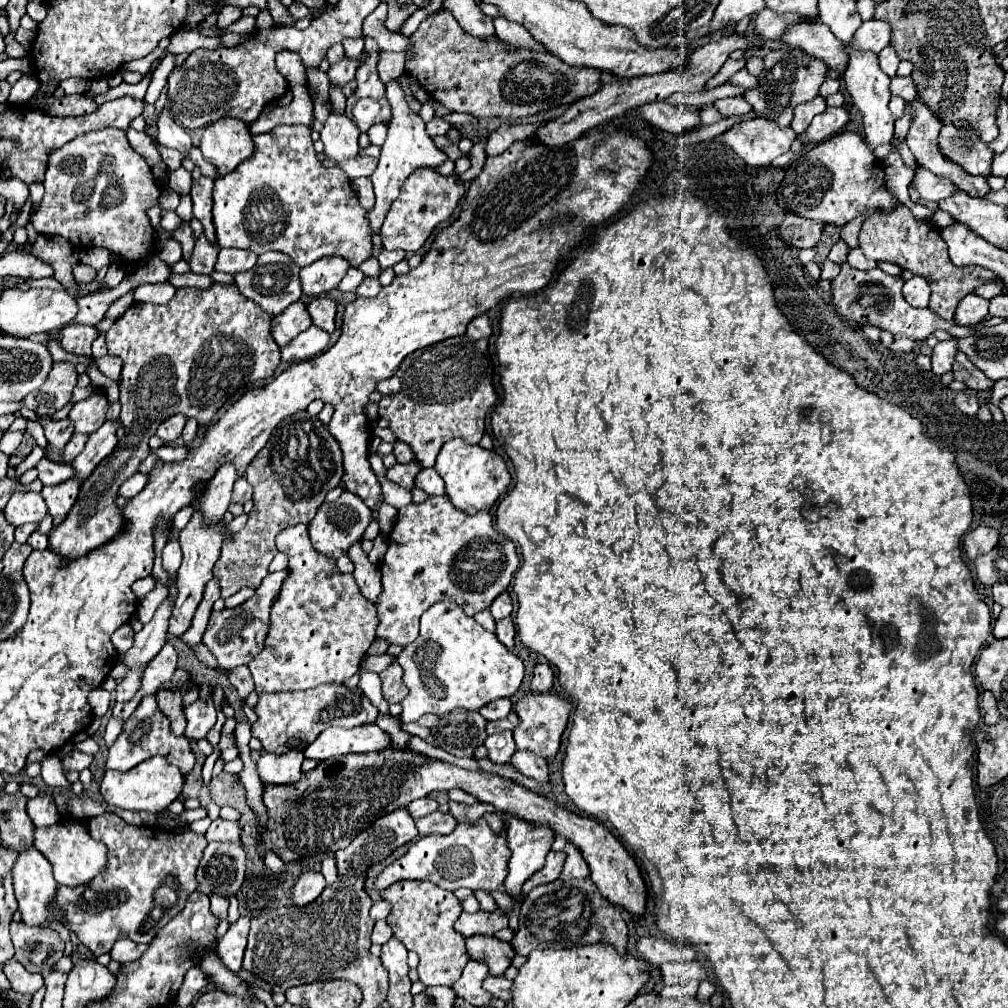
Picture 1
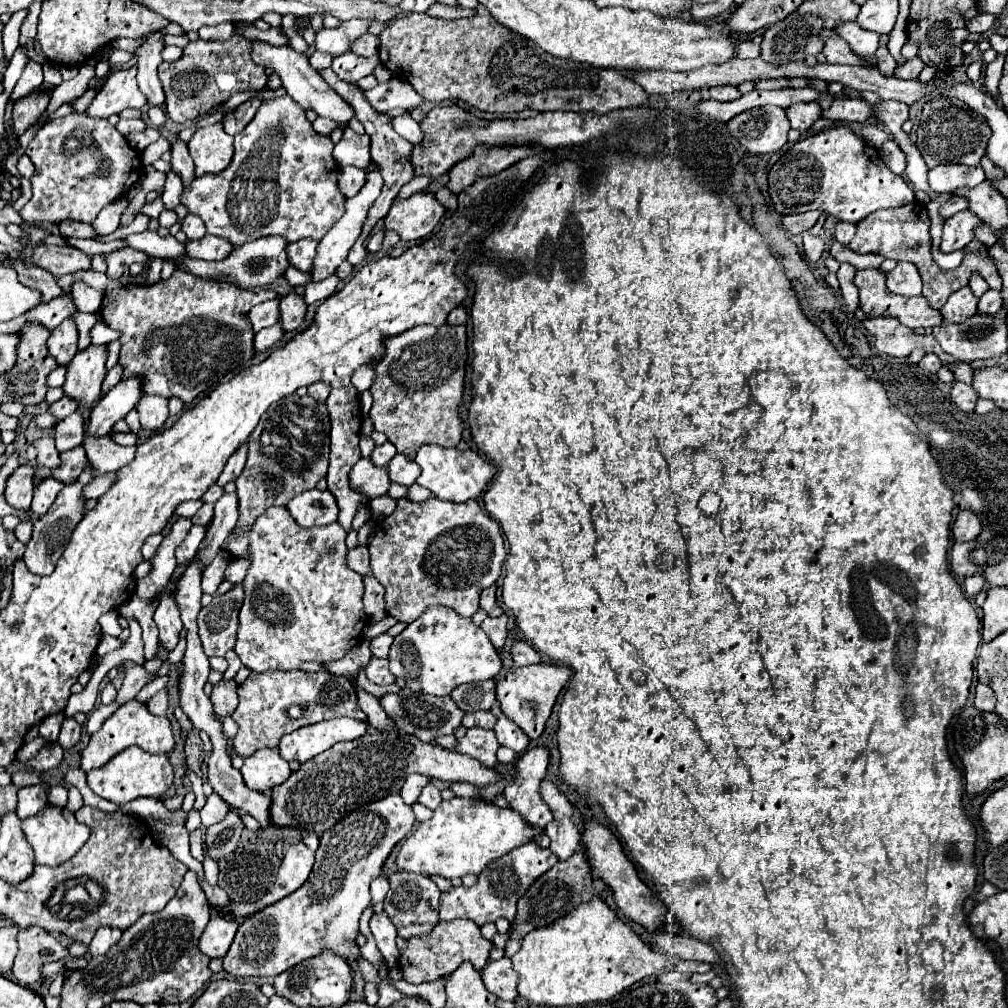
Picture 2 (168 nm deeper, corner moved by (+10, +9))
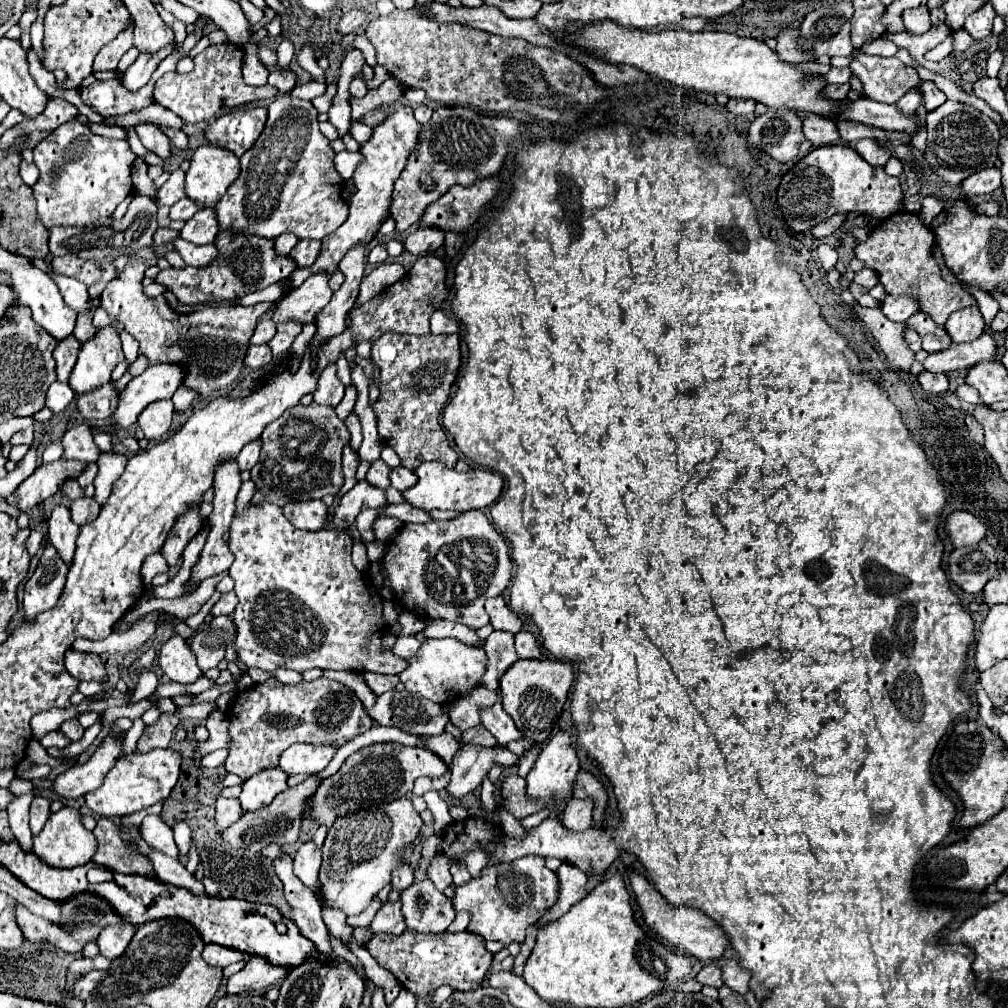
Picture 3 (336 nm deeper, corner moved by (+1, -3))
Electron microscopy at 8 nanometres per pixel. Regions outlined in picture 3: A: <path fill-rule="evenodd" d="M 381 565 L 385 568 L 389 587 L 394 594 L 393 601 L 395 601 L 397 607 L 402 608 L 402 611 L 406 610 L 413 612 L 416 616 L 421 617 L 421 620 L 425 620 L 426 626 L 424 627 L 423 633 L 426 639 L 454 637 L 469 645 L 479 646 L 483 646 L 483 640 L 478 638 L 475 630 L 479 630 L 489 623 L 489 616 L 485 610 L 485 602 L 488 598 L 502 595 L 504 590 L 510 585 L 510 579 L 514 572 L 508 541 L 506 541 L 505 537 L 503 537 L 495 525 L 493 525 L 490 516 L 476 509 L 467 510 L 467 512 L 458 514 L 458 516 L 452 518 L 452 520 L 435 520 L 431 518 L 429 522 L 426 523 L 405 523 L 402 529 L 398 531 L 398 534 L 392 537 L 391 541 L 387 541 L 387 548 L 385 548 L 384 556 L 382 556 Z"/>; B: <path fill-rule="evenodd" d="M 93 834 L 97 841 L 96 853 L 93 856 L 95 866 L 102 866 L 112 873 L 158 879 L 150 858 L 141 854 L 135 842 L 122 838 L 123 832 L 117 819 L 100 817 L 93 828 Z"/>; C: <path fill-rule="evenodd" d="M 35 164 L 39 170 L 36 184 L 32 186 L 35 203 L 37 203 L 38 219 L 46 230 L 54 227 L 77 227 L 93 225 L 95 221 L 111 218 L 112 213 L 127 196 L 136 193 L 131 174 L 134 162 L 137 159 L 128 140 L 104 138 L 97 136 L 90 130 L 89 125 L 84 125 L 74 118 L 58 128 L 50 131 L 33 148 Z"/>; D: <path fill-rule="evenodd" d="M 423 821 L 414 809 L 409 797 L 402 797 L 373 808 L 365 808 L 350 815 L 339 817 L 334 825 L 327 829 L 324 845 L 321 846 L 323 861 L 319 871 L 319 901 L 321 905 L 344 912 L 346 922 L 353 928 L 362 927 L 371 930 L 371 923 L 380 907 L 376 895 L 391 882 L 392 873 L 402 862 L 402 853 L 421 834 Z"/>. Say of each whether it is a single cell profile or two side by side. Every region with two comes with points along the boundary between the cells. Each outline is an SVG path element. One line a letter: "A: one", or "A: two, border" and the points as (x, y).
A: two, border (425, 620), (429, 618), (448, 619), (465, 625), (474, 631)
B: one
C: one
D: two, border (376, 898), (357, 915), (347, 917)

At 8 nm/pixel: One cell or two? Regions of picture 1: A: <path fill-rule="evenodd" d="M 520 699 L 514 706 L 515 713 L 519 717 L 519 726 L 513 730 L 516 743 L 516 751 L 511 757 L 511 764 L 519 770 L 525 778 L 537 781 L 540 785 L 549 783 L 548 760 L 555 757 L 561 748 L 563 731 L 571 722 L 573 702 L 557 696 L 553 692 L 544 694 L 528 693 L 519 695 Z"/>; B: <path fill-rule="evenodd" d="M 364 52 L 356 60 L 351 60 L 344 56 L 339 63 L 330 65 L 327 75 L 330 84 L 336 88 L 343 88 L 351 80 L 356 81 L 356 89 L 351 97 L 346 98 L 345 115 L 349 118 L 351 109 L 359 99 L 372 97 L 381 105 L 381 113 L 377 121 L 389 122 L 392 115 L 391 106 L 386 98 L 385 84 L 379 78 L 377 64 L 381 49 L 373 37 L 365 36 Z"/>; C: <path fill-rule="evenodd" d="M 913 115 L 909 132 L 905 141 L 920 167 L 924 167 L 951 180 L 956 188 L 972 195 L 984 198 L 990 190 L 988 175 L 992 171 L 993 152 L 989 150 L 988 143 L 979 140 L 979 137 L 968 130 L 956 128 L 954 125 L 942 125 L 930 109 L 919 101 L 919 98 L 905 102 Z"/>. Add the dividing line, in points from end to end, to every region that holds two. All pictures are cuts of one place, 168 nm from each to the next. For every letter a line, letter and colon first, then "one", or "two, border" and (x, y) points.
A: two, border (516, 750), (529, 750), (547, 760)
B: two, border (365, 51), (364, 57), (355, 70), (354, 79)
C: two, border (942, 125), (937, 138), (938, 147), (970, 174), (981, 174), (987, 178)

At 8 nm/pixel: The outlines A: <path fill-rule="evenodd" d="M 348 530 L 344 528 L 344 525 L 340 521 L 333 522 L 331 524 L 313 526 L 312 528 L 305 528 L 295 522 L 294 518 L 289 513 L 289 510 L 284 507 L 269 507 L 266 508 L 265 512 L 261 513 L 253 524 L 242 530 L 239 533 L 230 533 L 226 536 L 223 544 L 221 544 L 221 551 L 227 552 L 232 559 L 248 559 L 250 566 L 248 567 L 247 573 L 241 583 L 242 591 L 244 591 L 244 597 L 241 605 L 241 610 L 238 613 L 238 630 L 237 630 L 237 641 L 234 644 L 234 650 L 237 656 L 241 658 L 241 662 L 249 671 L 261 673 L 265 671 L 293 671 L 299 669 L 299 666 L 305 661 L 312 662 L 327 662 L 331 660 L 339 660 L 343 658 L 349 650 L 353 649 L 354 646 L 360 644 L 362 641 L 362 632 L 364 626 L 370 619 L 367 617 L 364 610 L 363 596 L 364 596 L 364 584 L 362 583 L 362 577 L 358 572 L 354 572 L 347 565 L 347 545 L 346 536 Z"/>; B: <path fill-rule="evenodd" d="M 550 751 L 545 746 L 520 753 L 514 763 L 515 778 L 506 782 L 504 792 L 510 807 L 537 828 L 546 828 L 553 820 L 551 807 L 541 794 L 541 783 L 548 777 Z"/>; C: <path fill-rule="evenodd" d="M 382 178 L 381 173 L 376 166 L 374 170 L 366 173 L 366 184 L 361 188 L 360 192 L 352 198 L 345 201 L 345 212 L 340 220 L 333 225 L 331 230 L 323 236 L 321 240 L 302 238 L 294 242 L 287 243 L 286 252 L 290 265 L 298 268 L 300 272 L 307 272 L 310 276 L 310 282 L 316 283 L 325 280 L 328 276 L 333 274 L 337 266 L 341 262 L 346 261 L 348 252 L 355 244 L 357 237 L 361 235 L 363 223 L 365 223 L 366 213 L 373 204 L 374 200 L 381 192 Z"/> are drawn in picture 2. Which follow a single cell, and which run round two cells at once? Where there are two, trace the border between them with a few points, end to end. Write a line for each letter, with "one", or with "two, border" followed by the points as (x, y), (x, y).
A: one
B: one
C: two, border (318, 241), (313, 257), (308, 272)

